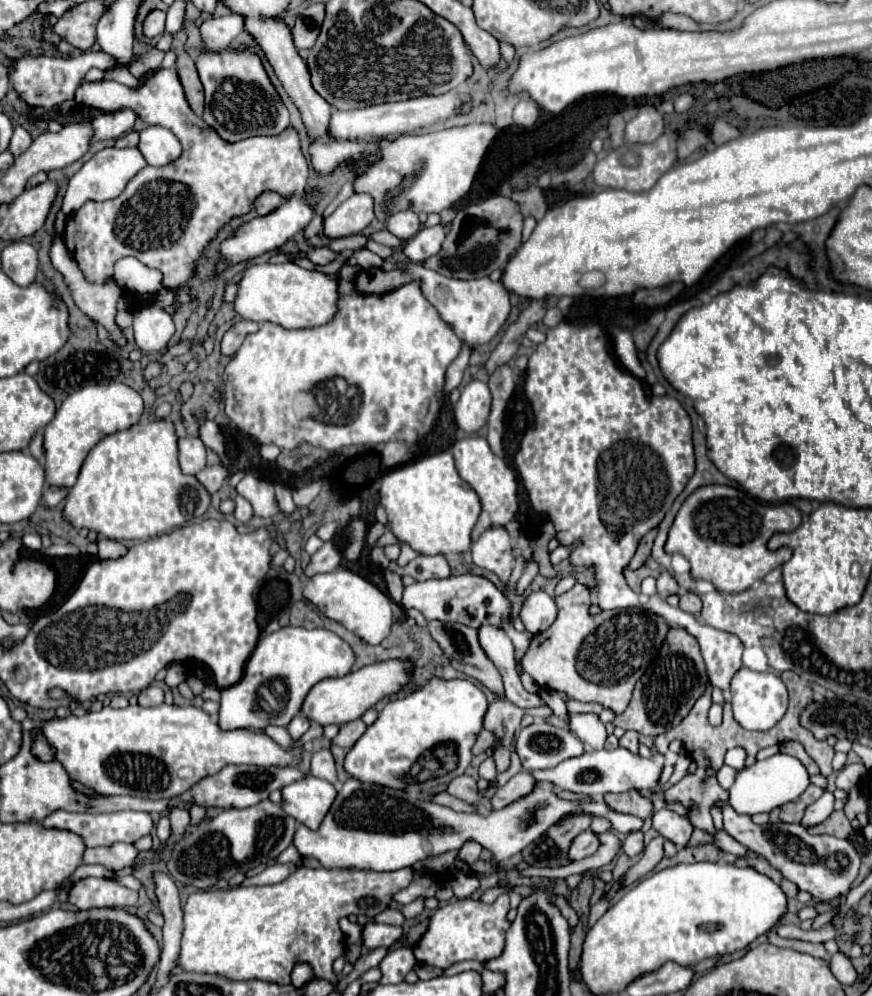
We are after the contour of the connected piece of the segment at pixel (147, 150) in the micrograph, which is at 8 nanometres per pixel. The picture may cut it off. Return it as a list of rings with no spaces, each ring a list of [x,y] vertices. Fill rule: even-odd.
[[[148,126],[142,130],[138,148],[150,166],[166,166],[178,160],[182,154],[178,138],[162,126]]]

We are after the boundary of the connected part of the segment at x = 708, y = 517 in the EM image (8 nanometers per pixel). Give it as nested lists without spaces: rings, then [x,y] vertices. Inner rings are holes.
[[[704,486],[692,492],[688,500],[682,504],[682,508],[676,514],[676,520],[668,532],[666,540],[666,552],[668,554],[682,554],[688,558],[692,566],[692,578],[696,580],[708,580],[716,586],[720,592],[742,592],[750,588],[754,582],[762,580],[768,572],[774,568],[782,566],[784,562],[790,560],[792,550],[790,548],[780,548],[780,550],[768,550],[766,542],[770,540],[772,534],[776,532],[792,532],[800,526],[802,514],[796,506],[792,504],[764,504],[756,500],[754,496],[736,490],[732,486]]]

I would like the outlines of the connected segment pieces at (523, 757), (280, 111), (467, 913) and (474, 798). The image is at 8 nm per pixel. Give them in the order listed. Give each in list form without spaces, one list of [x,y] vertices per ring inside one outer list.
[[[534,722],[516,734],[516,754],[528,772],[554,768],[566,758],[580,756],[584,744],[576,734],[548,722]]]
[[[248,48],[200,54],[196,68],[206,96],[202,120],[214,128],[222,140],[234,144],[252,136],[278,136],[288,128],[288,110],[268,80],[260,58]]]
[[[500,894],[494,904],[484,904],[476,900],[458,900],[450,902],[434,912],[430,918],[430,926],[426,934],[420,938],[420,942],[414,946],[414,956],[420,964],[430,964],[436,968],[450,968],[456,962],[462,960],[492,960],[498,958],[504,950],[504,936],[510,928],[510,922],[506,920],[506,914],[510,910],[508,894]]]
[[[466,774],[454,778],[454,780],[448,784],[448,790],[446,790],[446,792],[452,794],[452,796],[456,796],[456,798],[460,798],[460,800],[470,802],[470,804],[478,804],[478,800],[480,800],[474,778],[470,778],[470,776],[466,776]]]

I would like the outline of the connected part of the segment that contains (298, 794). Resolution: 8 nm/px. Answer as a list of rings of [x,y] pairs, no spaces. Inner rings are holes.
[[[308,776],[306,780],[298,780],[282,788],[282,808],[306,828],[318,830],[336,794],[338,792],[330,782]]]

